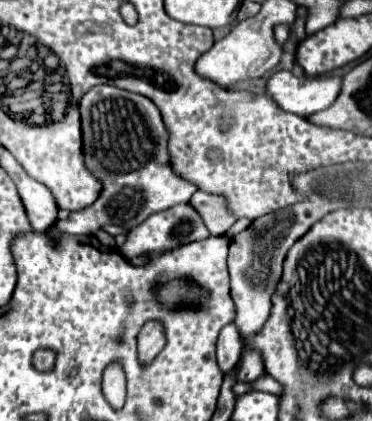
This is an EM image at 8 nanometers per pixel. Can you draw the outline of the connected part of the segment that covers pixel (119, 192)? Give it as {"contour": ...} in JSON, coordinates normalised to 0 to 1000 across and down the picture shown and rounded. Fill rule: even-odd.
{"contour":[[[253,204],[215,238],[215,271],[231,394],[274,428],[280,447],[242,494],[183,513],[188,561],[253,556],[274,532],[312,532],[355,546],[403,508],[511,475],[527,442],[462,404],[446,295],[403,233],[306,204]]]}

